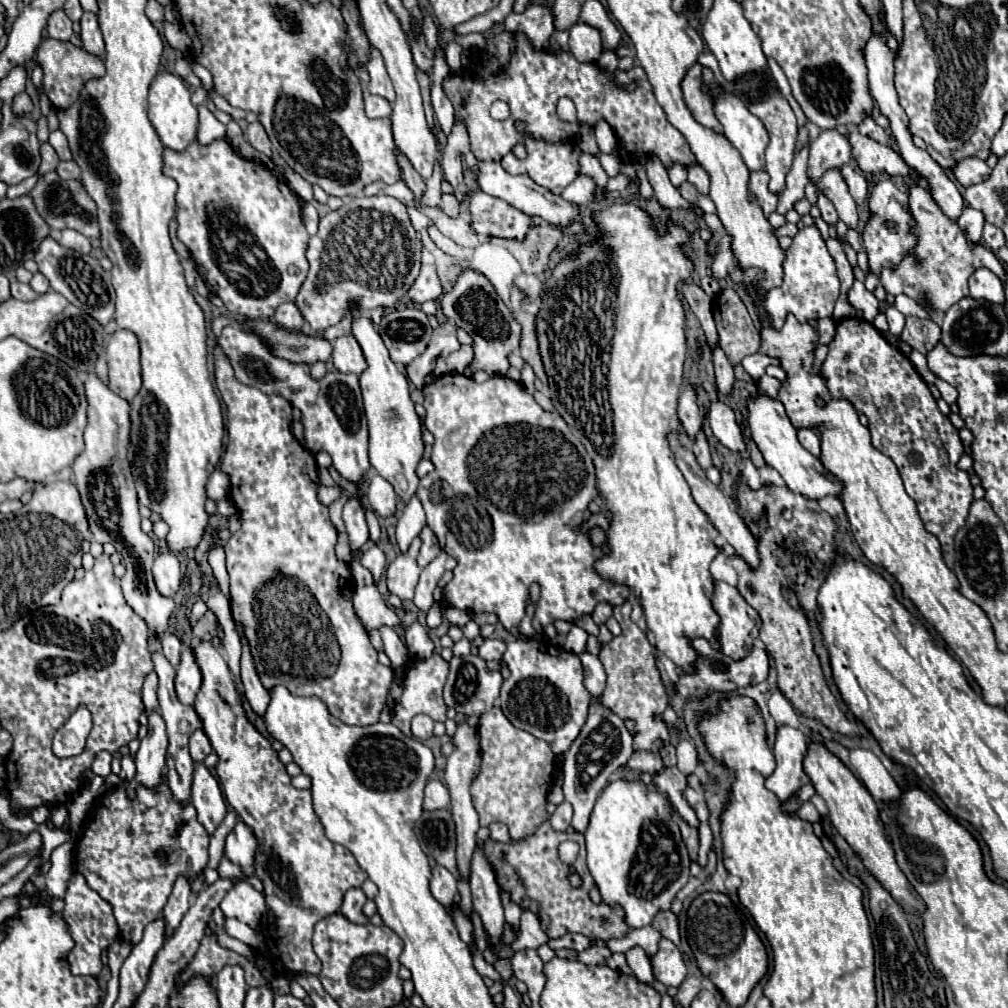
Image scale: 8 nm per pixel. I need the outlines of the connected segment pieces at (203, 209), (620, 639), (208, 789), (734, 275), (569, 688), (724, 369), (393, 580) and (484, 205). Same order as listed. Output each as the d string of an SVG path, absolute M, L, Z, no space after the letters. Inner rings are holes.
M217 138L211 144L199 144L195 140L193 144L189 144L189 148L181 152L173 152L171 148L165 148L163 172L165 176L173 178L179 184L175 196L177 238L187 246L199 274L203 274L213 294L217 294L223 300L225 308L233 316L241 314L249 318L269 318L273 316L273 308L277 308L277 304L295 300L309 270L309 262L305 258L309 234L301 220L301 210L305 206L305 200L297 196L283 178L279 178L265 166L239 156L239 152L235 152L225 138ZM209 208L229 210L229 214L235 218L237 224L251 230L257 238L257 244L267 252L273 268L281 274L279 286L271 290L265 298L241 294L237 286L233 286L219 270L213 258L213 246L207 226Z
M625 602L613 608L613 616L621 626L621 634L615 636L609 644L601 646L599 660L607 672L607 686L603 692L603 704L611 708L623 720L633 720L633 748L659 752L669 740L669 728L661 718L669 700L665 686L661 682L661 672L655 664L653 646L647 640L647 634L629 618L631 604Z
M197 762L197 766L195 766L191 802L197 810L197 820L201 820L201 824L205 824L205 830L209 832L209 836L213 836L213 832L217 830L217 826L221 824L221 820L227 814L227 806L225 806L219 782L205 768L203 762Z
M805 226L803 230L799 230L799 234L793 238L793 244L787 248L787 258L785 258L783 270L785 270L783 284L779 288L769 290L769 292L749 286L749 282L763 276L763 272L759 268L741 270L739 266L735 266L735 270L731 272L731 280L745 284L749 296L763 296L763 308L767 310L771 324L775 328L781 328L787 312L793 312L797 316L797 320L801 320L801 322L819 320L823 316L833 314L833 306L839 296L839 278L835 272L835 262L829 256L827 246L825 246L817 226Z
M517 638L509 642L503 660L511 670L511 676L501 686L501 710L507 720L515 728L549 742L555 754L567 752L587 720L591 700L583 684L581 660L541 638Z
M719 346L713 350L713 356L711 356L711 360L713 360L713 366L715 366L717 390L719 390L721 394L729 396L729 394L731 394L731 390L733 390L733 384L735 384L733 366L729 364L729 360L725 358L725 354L723 354L723 350L721 350Z
M413 540L409 550L401 554L401 560L393 560L387 568L387 588L389 592L397 594L403 602L413 600L415 586L419 582L421 566L417 564L417 552L421 542Z
M481 191L469 196L469 212L475 232L485 236L513 238L523 242L533 226L531 216L519 214L507 202Z

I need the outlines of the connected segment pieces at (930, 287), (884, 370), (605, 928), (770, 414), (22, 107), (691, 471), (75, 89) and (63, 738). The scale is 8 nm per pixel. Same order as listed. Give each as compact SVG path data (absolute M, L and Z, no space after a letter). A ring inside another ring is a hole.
M909 182L909 212L915 220L911 232L917 238L917 244L913 254L907 254L901 264L897 264L897 268L881 270L879 282L889 294L907 294L917 304L921 304L921 300L929 300L929 308L933 308L933 312L947 312L953 304L957 304L957 300L965 296L967 280L975 268L987 266L1001 280L1005 280L1005 268L999 264L995 254L983 246L971 246L959 226L937 208L929 192L913 182Z
M845 318L837 324L837 334L829 344L829 354L825 358L823 372L831 394L835 398L851 400L855 408L867 416L873 446L885 456L889 456L899 468L899 474L905 484L905 492L915 500L917 512L921 516L925 530L939 538L943 560L949 568L953 568L953 560L955 560L953 536L965 524L969 506L973 502L973 486L969 482L969 474L957 468L959 458L965 454L957 428L949 422L947 416L939 412L939 406L931 396L925 380L919 376L919 372L907 360L907 356L897 346L893 346L873 324L869 324L863 318ZM941 448L947 450L947 458L941 456Z
M545 822L545 824L541 824L541 828L537 828L537 832L533 836L529 836L529 840L517 840L517 844L513 844L513 840L509 844L497 844L493 840L487 840L481 844L481 848L485 848L485 858L489 860L489 866L495 872L499 888L505 890L509 894L509 898L515 904L519 904L523 910L533 912L539 918L541 928L549 938L561 938L569 932L579 932L579 934L585 934L595 940L611 940L611 938L623 938L631 930L625 924L625 914L621 912L621 908L609 908L609 904L605 904L605 902L595 904L589 898L589 890L595 886L595 882L585 866L583 834L555 832L551 828L551 824ZM565 840L575 840L581 846L579 856L573 864L575 870L583 878L581 888L573 888L569 884L569 880L567 880L569 866L559 860L557 846Z
M769 396L751 400L749 402L749 428L751 428L751 438L757 444L757 448L761 450L765 462L781 474L781 478L785 480L785 484L791 492L797 492L811 500L821 500L825 496L841 498L843 484L831 472L825 470L825 466L821 464L819 458L809 454L799 444L797 430L793 428L793 424L789 422L789 418L785 414L785 408L777 400L771 400Z
M21 92L21 94L15 96L15 100L13 100L13 112L19 114L19 116L31 116L33 102L31 102L31 98L29 98L27 92Z
M669 434L669 444L671 444L671 448L673 448L673 452L675 452L675 460L677 460L677 466L679 466L679 470L683 472L683 476L685 476L685 480L687 480L687 484L689 484L689 488L691 488L691 492L693 492L693 500L697 502L697 506L711 518L711 522L713 522L713 526L719 530L719 534L737 550L737 554L751 566L751 568L755 568L757 564L759 564L759 552L757 552L757 540L753 538L753 534L749 532L749 528L745 526L745 522L741 520L741 516L737 514L737 510L735 510L735 506L733 506L733 502L729 500L729 498L725 498L725 494L721 492L721 488L717 486L717 484L713 484L713 482L709 482L707 480L707 476L705 476L705 472L699 468L699 464L695 462L695 456L693 456L693 452L691 450L687 450L681 442L679 442L679 436L677 434Z
M47 38L47 40L43 40L39 44L37 60L43 66L45 92L47 92L49 100L51 100L51 104L57 110L69 108L79 98L79 90L83 88L83 84L87 80L105 74L105 64L103 64L103 60L99 56L93 56L93 54L85 52L83 48L77 48L71 42L59 42L59 40L53 40L53 38Z
M79 706L73 712L73 716L55 732L53 754L61 758L69 758L82 753L92 726L93 721L89 710L85 706Z

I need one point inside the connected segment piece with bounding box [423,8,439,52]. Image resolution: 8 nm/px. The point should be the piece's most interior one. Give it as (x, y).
(429, 31)

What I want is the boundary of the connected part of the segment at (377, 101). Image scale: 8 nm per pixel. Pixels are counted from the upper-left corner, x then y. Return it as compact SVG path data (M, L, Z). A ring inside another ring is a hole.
M367 94L365 96L365 112L369 118L387 118L391 116L391 104L381 98L381 96L373 96L373 94Z

